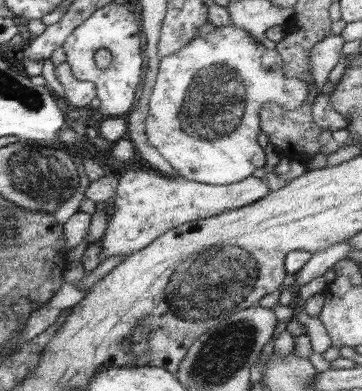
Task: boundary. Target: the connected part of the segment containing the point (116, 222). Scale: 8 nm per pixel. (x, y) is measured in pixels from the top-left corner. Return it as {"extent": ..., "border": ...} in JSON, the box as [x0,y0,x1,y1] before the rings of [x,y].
{"extent":[99,171,269,261],"border":[[[119,171],[119,185],[113,197],[113,213],[107,219],[107,227],[103,237],[99,239],[101,261],[109,257],[127,257],[149,243],[153,243],[159,235],[173,231],[175,227],[195,221],[195,219],[207,219],[237,207],[245,207],[253,201],[259,201],[269,193],[267,183],[259,177],[245,177],[231,185],[207,185],[189,181],[183,177],[161,177],[157,173],[149,171]]]}

